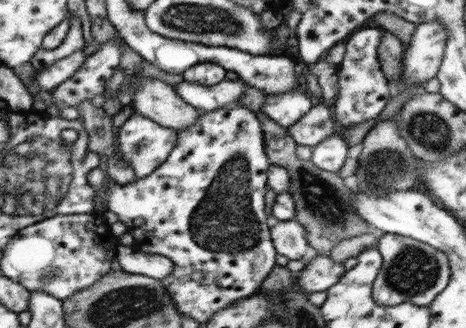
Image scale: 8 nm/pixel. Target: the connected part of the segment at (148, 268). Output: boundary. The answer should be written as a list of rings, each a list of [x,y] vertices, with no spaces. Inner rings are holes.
[[[121,244],[118,265],[125,272],[133,272],[137,275],[146,275],[150,278],[163,279],[174,268],[174,263],[168,257],[159,254],[148,254],[136,250],[133,246]]]

